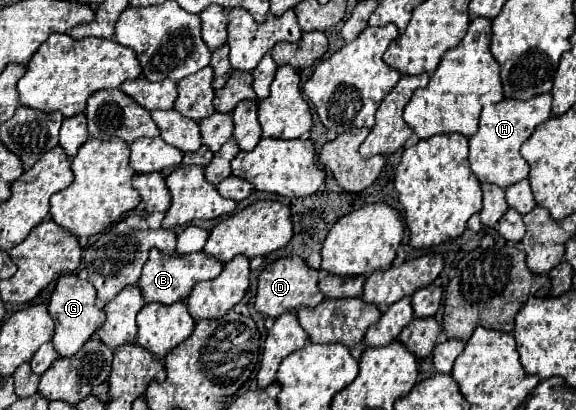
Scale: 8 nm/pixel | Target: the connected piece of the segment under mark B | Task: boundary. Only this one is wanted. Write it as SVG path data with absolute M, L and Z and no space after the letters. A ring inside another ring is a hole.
M152 249L150 251L150 257L142 269L142 277L138 281L140 289L142 289L142 295L146 299L146 303L152 303L152 301L160 301L160 303L176 303L180 299L186 299L192 291L192 287L198 283L198 281L206 281L206 279L214 279L220 271L222 271L224 263L222 261L216 261L216 257L208 257L206 253L202 251L196 251L196 253L190 253L190 255L166 255L166 253L160 253L158 249Z

